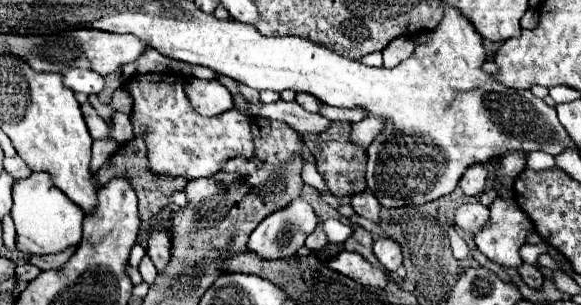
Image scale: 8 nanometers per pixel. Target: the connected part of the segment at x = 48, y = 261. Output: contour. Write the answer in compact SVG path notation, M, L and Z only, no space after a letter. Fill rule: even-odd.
M70 247L70 249L66 249L66 251L62 251L62 253L58 253L58 255L36 255L36 257L30 257L28 261L32 263L32 265L36 265L38 269L58 269L58 267L62 267L66 261L68 261L68 257L74 253L74 247Z

